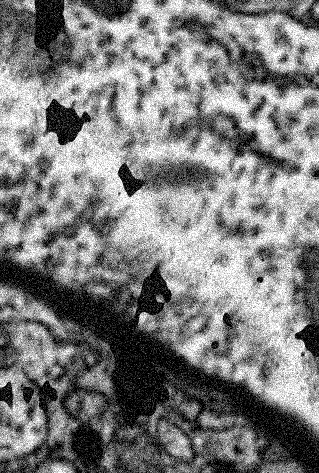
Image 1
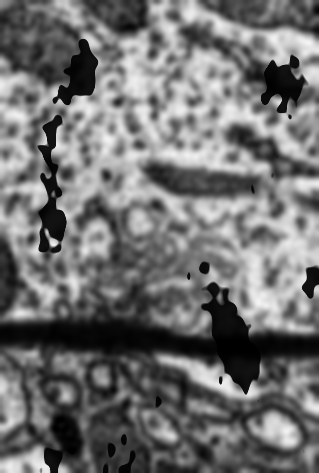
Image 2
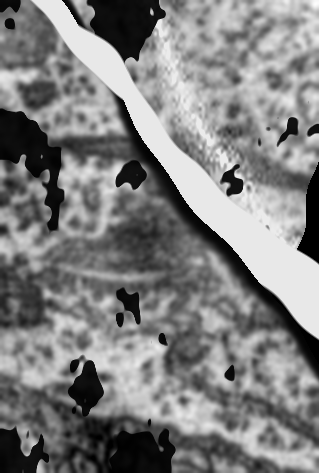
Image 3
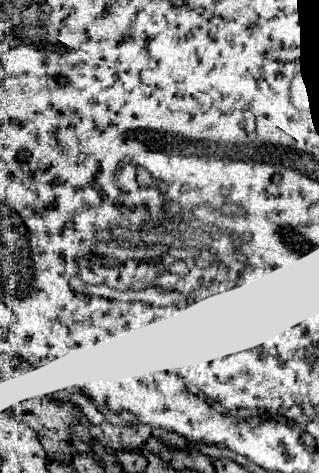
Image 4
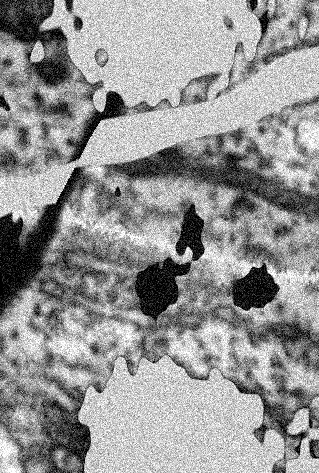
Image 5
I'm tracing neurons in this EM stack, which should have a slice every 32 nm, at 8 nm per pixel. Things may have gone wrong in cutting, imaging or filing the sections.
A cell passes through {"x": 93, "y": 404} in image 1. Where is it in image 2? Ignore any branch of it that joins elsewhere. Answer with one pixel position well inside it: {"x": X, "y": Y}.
{"x": 62, "y": 392}

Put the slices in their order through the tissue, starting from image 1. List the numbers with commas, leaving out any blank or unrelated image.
1, 2, 4, 5, 3

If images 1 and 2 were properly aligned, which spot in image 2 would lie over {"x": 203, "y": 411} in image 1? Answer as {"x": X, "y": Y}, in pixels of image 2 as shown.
{"x": 186, "y": 392}

